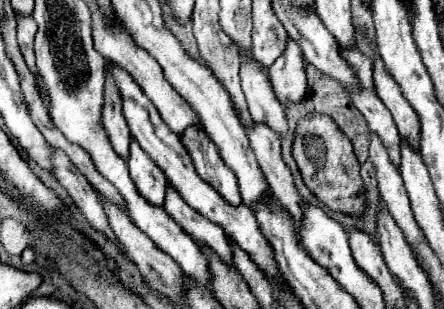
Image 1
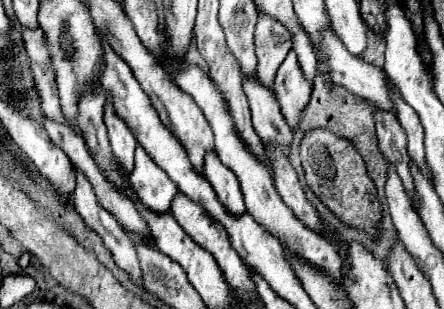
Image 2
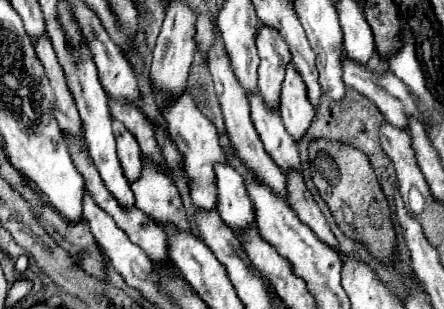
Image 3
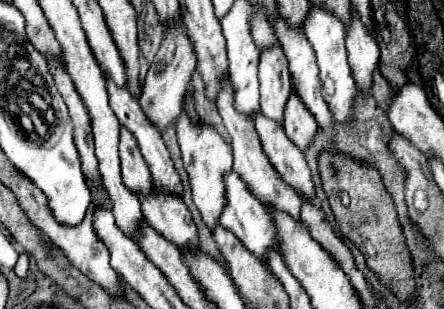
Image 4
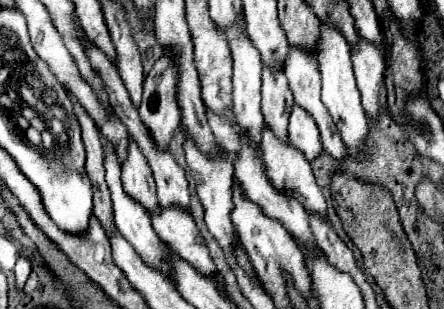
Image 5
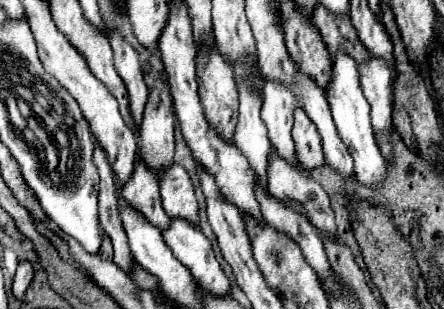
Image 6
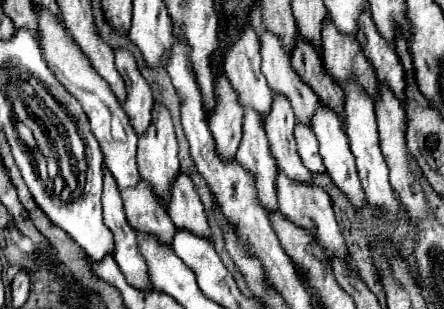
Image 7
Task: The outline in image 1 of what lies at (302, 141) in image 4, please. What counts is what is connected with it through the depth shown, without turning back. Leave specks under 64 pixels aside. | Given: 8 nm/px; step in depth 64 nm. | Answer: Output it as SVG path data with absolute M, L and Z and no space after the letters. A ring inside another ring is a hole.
M296 40L286 42L282 56L276 58L276 62L270 66L268 76L274 94L282 104L300 102L306 96L308 86L304 76L304 58L300 52L300 44L296 44Z

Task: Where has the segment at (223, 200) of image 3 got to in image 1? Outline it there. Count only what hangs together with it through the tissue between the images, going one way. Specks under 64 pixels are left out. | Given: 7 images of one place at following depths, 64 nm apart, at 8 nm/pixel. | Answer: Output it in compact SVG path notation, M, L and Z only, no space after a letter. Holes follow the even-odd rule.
M188 126L180 140L188 148L198 176L206 180L228 204L242 204L236 176L224 164L220 150L216 150L216 144L212 144L208 134L200 130L200 126Z

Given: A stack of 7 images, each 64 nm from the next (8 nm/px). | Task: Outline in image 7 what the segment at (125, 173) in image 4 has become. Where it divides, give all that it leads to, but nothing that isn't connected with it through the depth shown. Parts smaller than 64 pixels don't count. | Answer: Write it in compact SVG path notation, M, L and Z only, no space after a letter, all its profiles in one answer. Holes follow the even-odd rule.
M140 180L136 186L122 190L124 200L124 212L128 216L128 222L148 234L154 234L160 238L160 242L170 244L176 226L168 218L164 206L160 204L160 198L144 180Z

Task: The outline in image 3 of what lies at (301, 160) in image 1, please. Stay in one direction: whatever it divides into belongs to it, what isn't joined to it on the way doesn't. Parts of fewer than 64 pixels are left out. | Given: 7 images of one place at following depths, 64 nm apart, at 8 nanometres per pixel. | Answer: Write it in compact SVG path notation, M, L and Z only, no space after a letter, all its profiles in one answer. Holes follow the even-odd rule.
M316 138L308 144L308 162L312 182L320 198L328 204L340 230L348 238L362 242L374 258L388 262L394 254L394 230L390 222L392 212L364 152L338 140Z

